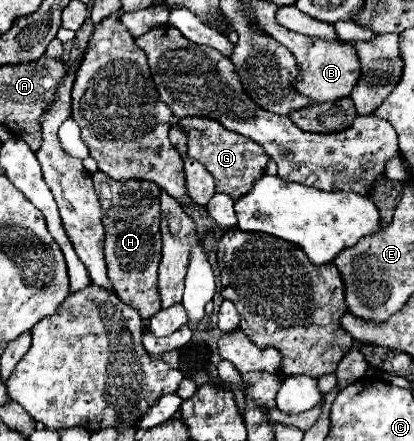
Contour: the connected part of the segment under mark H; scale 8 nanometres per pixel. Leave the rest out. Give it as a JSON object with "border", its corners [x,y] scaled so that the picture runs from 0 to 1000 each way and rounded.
{"border":[[[249,388],[225,392],[229,433],[249,474],[254,537],[254,592],[263,633],[278,651],[283,673],[312,696],[331,701],[355,728],[389,705],[379,610],[389,596],[389,528],[384,528],[384,424],[365,410],[273,410]]]}

